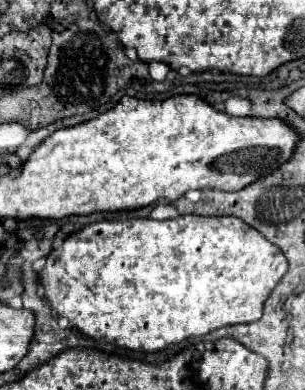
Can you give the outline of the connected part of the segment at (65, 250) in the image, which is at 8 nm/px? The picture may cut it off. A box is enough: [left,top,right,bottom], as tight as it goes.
[37,215,287,351]

